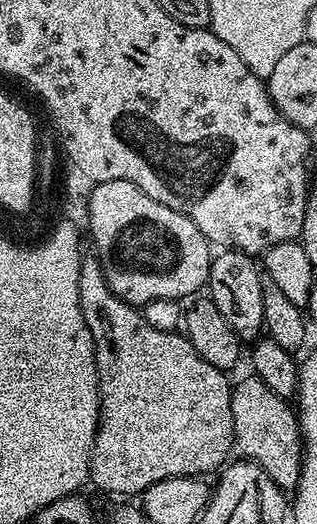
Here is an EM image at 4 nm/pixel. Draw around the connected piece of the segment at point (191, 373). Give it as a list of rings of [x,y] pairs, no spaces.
[[[94,256],[84,257],[79,273],[79,303],[85,316],[85,324],[89,324],[89,332],[95,341],[95,363],[99,373],[99,427],[95,433],[95,443],[91,449],[90,485],[104,490],[107,494],[142,495],[153,484],[166,478],[185,478],[188,476],[207,476],[210,470],[218,471],[228,461],[227,453],[235,446],[235,429],[233,428],[233,408],[231,407],[232,379],[224,371],[213,368],[199,353],[191,347],[191,341],[182,333],[157,332],[157,328],[149,328],[142,313],[136,307],[121,300],[107,287],[103,269],[99,267],[99,259]]]

